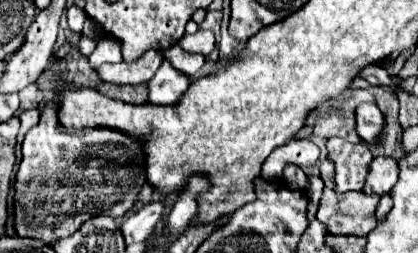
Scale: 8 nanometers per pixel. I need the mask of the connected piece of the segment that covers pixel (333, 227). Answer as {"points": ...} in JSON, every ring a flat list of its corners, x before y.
{"points":[[324,160,320,164,320,168,326,168,322,172,326,186,324,186,324,194,320,198,316,218,326,226,326,232,334,234,334,236,370,234,370,230,374,230,374,226,378,224,374,210,376,210,380,198,374,194,364,194,364,192,336,194,332,190,332,176,334,176,332,162]]}

